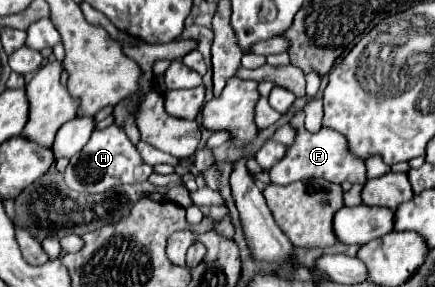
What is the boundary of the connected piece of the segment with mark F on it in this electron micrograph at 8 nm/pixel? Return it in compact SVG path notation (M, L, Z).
M302 110L290 118L290 126L296 130L294 144L288 146L284 158L268 170L270 180L274 184L286 186L286 184L292 184L298 180L308 180L308 178L324 178L324 180L330 180L336 184L342 184L342 182L364 184L368 180L364 162L360 162L358 158L354 158L348 152L348 144L346 144L346 138L342 134L338 134L334 130L320 130L316 134L308 132L304 128L304 112Z

